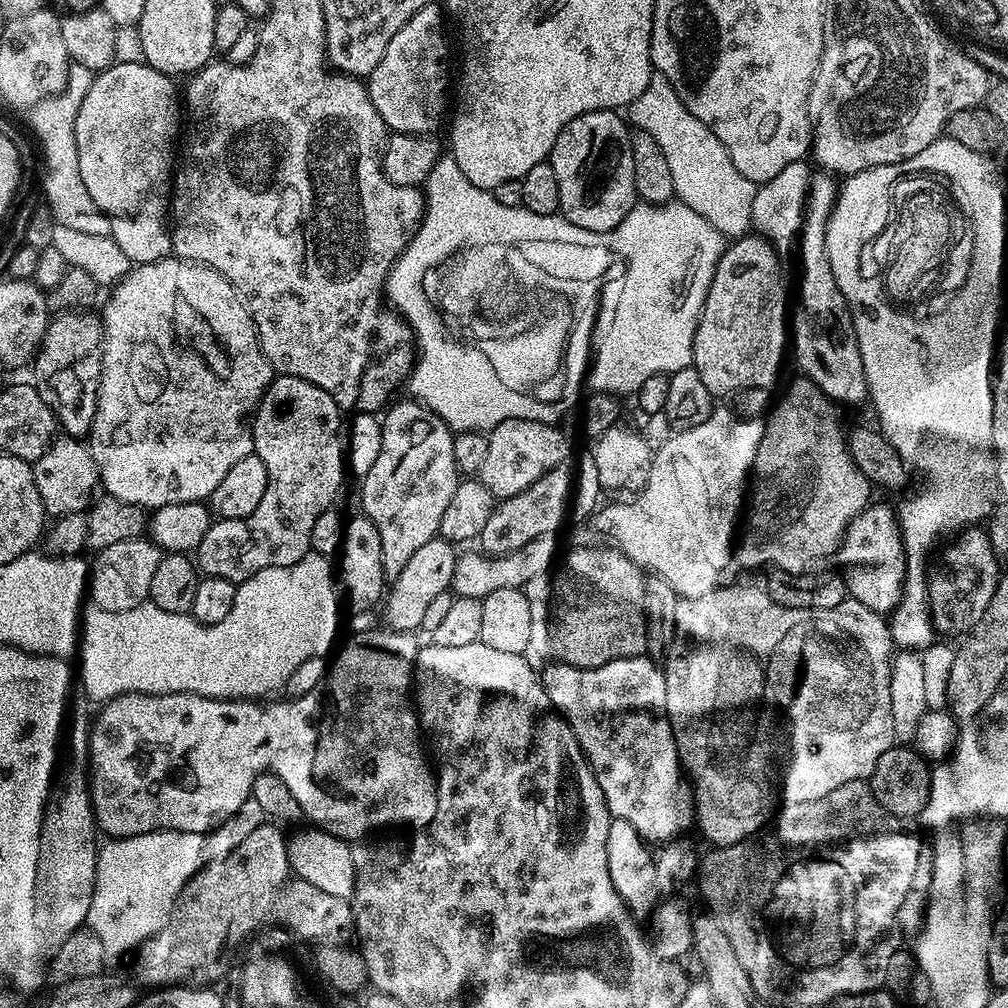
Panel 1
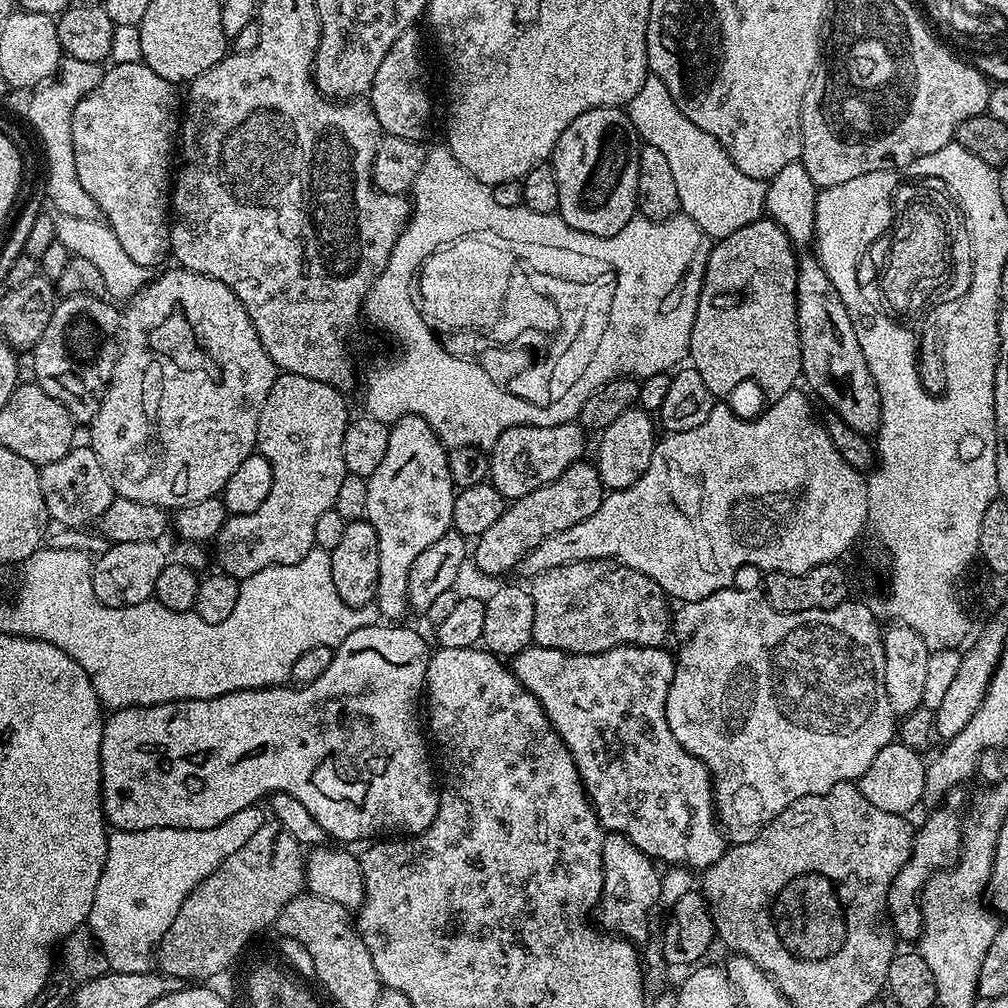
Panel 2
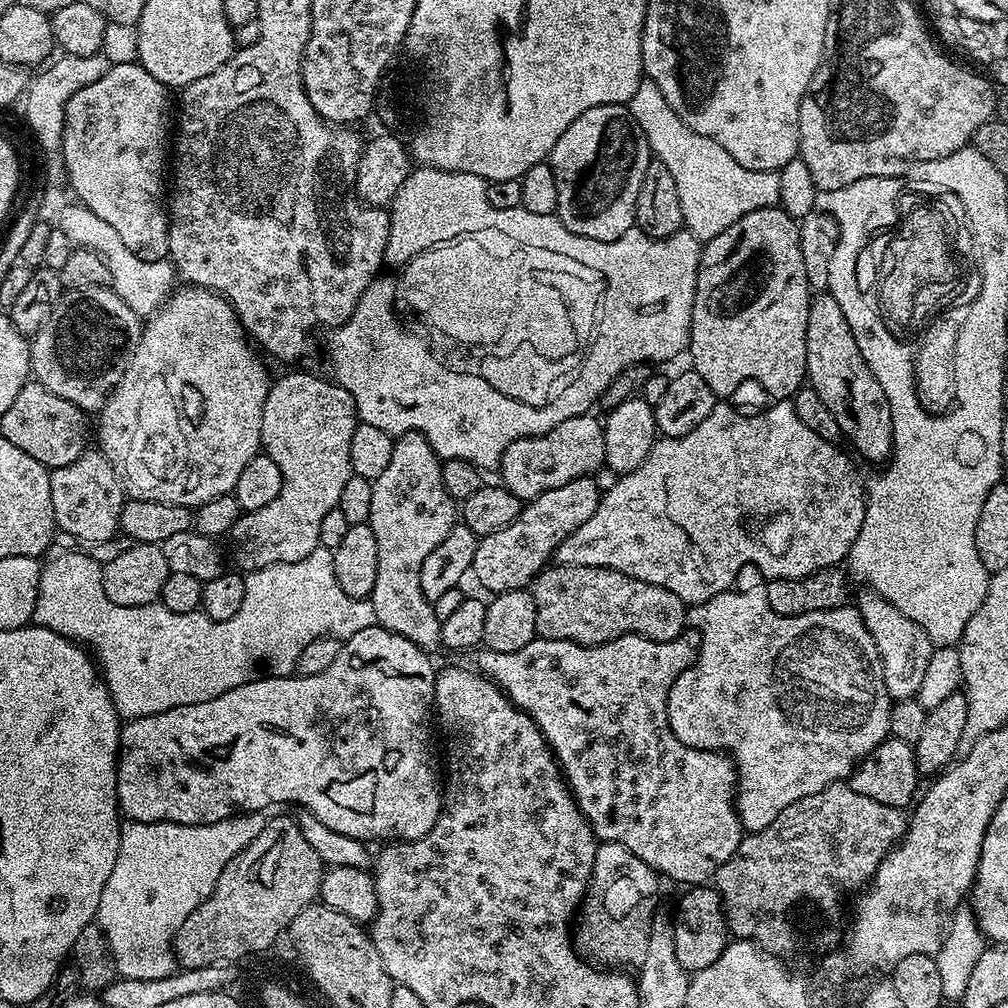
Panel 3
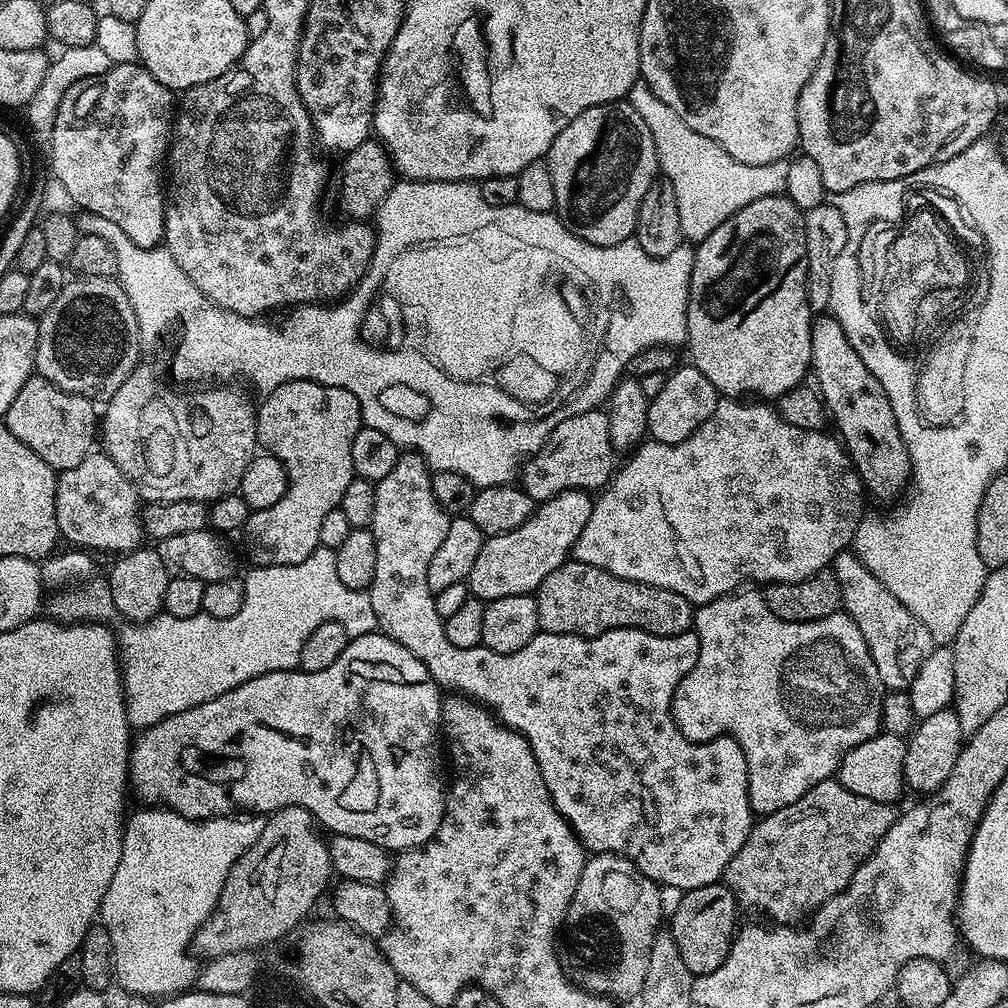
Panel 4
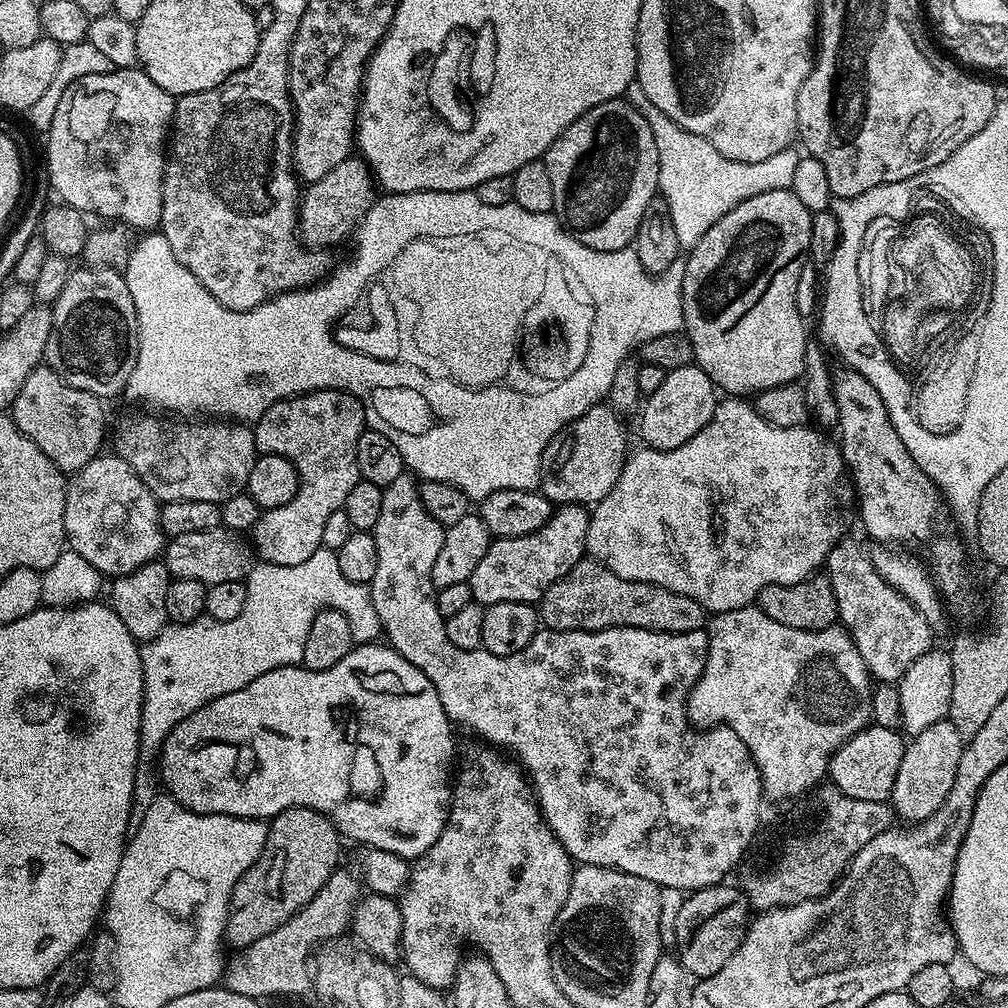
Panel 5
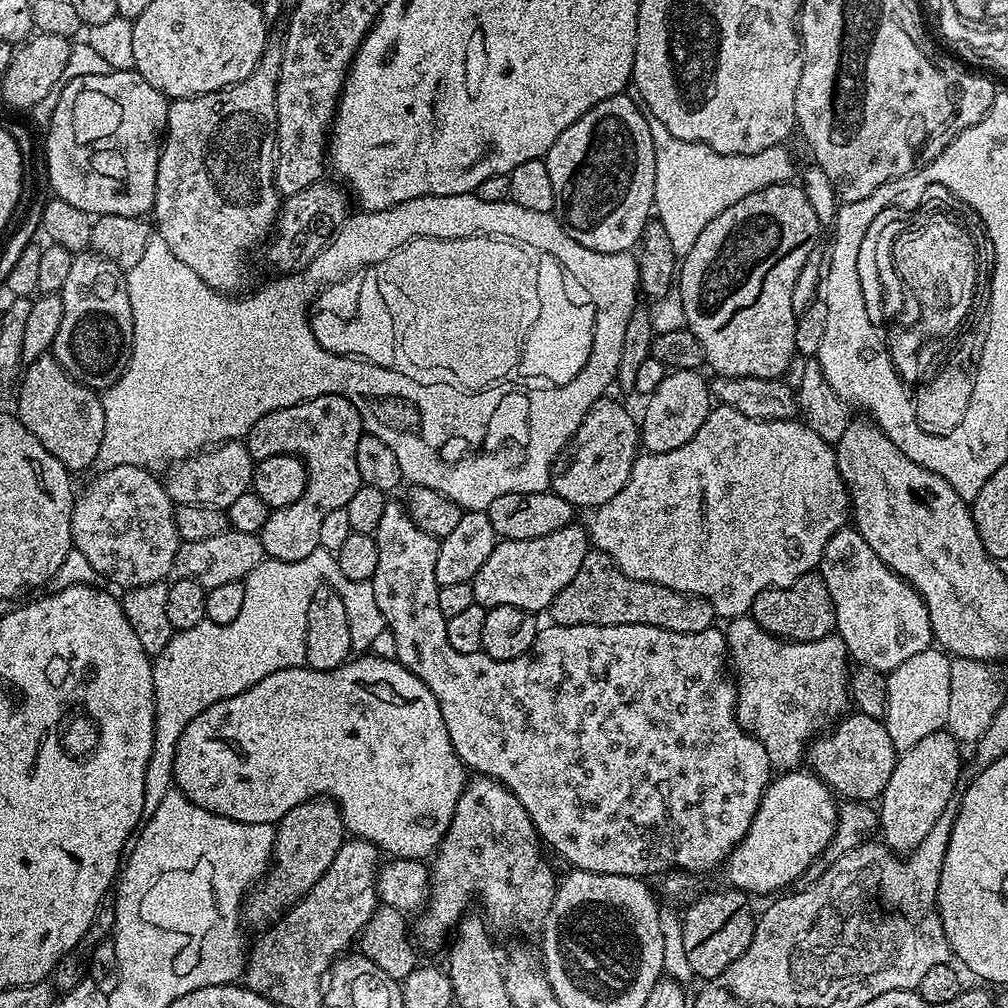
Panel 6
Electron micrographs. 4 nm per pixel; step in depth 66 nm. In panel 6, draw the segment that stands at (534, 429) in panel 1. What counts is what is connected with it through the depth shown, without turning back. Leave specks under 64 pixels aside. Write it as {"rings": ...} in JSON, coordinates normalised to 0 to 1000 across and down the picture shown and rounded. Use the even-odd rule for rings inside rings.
{"rings":[[[596,395],[587,400],[587,406],[583,408],[581,415],[577,415],[573,427],[563,438],[563,444],[553,455],[548,466],[547,487],[562,494],[562,498],[565,498],[571,506],[575,504],[590,506],[596,504],[601,498],[605,498],[605,494],[609,494],[609,490],[613,490],[613,486],[621,482],[633,445],[636,443],[632,414],[630,412],[627,414],[613,398],[603,396]]]}

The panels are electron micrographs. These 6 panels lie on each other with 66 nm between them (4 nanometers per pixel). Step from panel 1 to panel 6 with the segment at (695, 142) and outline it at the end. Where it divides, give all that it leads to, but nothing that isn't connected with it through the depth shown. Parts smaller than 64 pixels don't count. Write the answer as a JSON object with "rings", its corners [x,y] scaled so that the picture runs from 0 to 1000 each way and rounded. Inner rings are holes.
{"rings":[[[643,115],[645,137],[649,141],[649,214],[661,224],[661,232],[669,243],[669,252],[678,256],[685,252],[692,232],[728,200],[736,200],[740,192],[748,192],[760,185],[781,183],[787,178],[790,163],[778,143],[769,143],[752,153],[716,153],[702,143],[686,143],[669,137],[653,117]]]}

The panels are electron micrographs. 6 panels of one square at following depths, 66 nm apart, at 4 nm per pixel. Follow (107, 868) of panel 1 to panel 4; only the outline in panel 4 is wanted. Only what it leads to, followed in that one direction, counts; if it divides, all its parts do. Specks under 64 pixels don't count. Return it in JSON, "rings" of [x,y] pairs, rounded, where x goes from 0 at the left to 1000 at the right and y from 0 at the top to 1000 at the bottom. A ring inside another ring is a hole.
{"rings":[[[143,800],[140,803],[140,806],[126,811],[121,851],[117,851],[117,863],[113,863],[113,871],[109,871],[109,879],[99,896],[97,913],[109,927],[114,975],[120,976],[131,988],[166,990],[189,981],[195,975],[195,949],[187,948],[187,940],[188,944],[195,923],[213,905],[232,855],[236,855],[252,835],[256,835],[263,811],[258,808],[227,808],[213,810],[211,813],[187,813],[167,802]]]}

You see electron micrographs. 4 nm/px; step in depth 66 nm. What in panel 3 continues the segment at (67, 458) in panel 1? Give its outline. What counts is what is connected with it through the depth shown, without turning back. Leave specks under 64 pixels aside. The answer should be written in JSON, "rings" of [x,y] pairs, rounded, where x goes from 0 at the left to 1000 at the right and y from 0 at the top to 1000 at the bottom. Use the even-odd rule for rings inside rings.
{"rings":[[[85,446],[69,462],[54,464],[50,467],[50,498],[54,498],[56,523],[61,529],[72,532],[75,536],[84,536],[87,540],[103,540],[111,531],[116,531],[119,523],[119,511],[125,499],[123,483],[113,470],[109,458],[98,446]]]}

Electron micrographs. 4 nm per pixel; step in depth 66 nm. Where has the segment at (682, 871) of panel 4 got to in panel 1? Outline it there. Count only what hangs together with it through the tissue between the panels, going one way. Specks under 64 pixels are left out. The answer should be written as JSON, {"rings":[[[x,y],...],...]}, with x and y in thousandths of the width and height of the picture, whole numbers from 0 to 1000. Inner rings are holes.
{"rings":[[[401,395],[398,401],[392,401],[380,410],[379,446],[375,449],[375,458],[371,458],[371,462],[367,462],[365,469],[359,473],[358,480],[361,481],[357,484],[360,511],[375,522],[375,534],[379,534],[379,562],[385,573],[399,569],[399,562],[407,558],[408,552],[418,542],[423,542],[423,538],[434,535],[438,509],[446,500],[446,494],[450,494],[450,486],[458,475],[458,469],[450,458],[450,430],[444,421],[412,395]],[[642,650],[613,653],[612,655],[601,657],[599,661],[593,661],[592,663],[574,663],[573,661],[553,659],[551,657],[541,658],[539,662],[538,676],[542,688],[546,692],[548,701],[560,711],[560,714],[566,720],[567,727],[571,730],[571,735],[575,737],[575,743],[579,745],[579,751],[583,753],[583,761],[587,763],[587,768],[599,789],[599,794],[603,797],[604,811],[617,815],[623,815],[625,819],[629,819],[629,823],[633,825],[640,835],[648,835],[647,833],[662,835],[667,833],[672,827],[681,826],[679,824],[683,820],[686,822],[688,817],[687,783],[684,775],[677,769],[675,749],[671,744],[671,733],[661,708],[661,673],[659,672],[658,662],[650,654],[644,653]]]}

